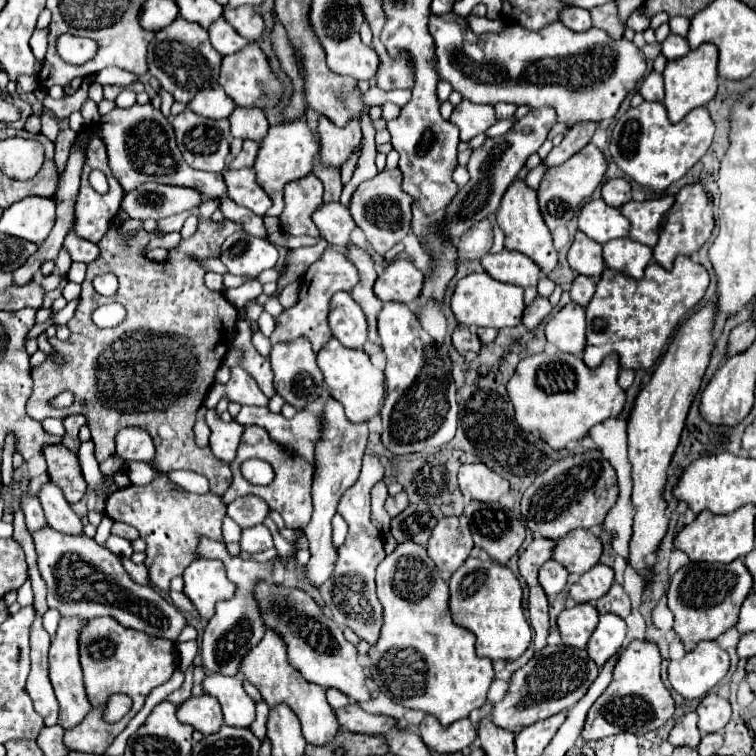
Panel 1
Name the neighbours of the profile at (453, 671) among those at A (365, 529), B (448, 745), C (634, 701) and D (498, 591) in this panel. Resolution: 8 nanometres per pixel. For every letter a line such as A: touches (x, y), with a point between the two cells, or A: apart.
A: touches (379, 600)
B: touches (449, 723)
C: apart
D: touches (464, 627)

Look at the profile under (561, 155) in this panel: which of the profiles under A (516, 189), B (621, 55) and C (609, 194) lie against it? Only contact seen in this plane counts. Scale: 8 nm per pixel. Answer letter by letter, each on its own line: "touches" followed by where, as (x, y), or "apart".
A: apart
B: touches (583, 121)
C: apart

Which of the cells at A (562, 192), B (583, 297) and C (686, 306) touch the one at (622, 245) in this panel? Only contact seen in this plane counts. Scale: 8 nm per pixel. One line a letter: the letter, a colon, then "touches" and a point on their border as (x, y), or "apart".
A: apart
B: apart
C: touches (629, 275)

